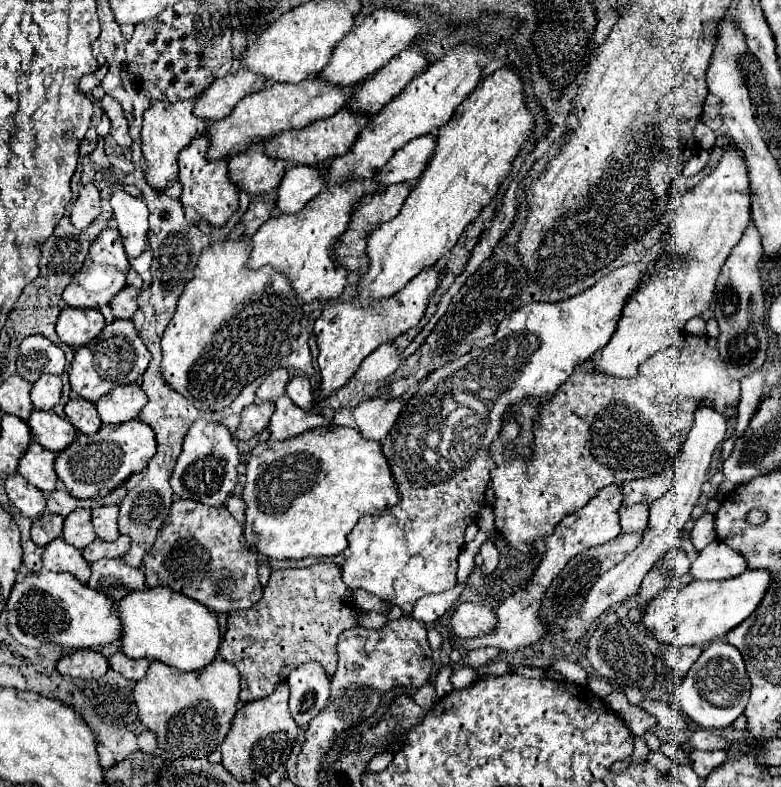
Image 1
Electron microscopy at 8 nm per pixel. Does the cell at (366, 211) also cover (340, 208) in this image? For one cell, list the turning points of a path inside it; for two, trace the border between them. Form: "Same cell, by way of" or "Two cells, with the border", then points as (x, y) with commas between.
Two cells, with the border (334, 247), (339, 236), (342, 236), (343, 232), (347, 229), (351, 221), (351, 214), (355, 211), (356, 205), (365, 196), (376, 194), (379, 190)

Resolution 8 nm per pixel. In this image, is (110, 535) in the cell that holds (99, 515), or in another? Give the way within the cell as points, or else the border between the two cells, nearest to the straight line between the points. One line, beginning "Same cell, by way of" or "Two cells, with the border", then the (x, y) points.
Same cell, by way of (109, 523)

